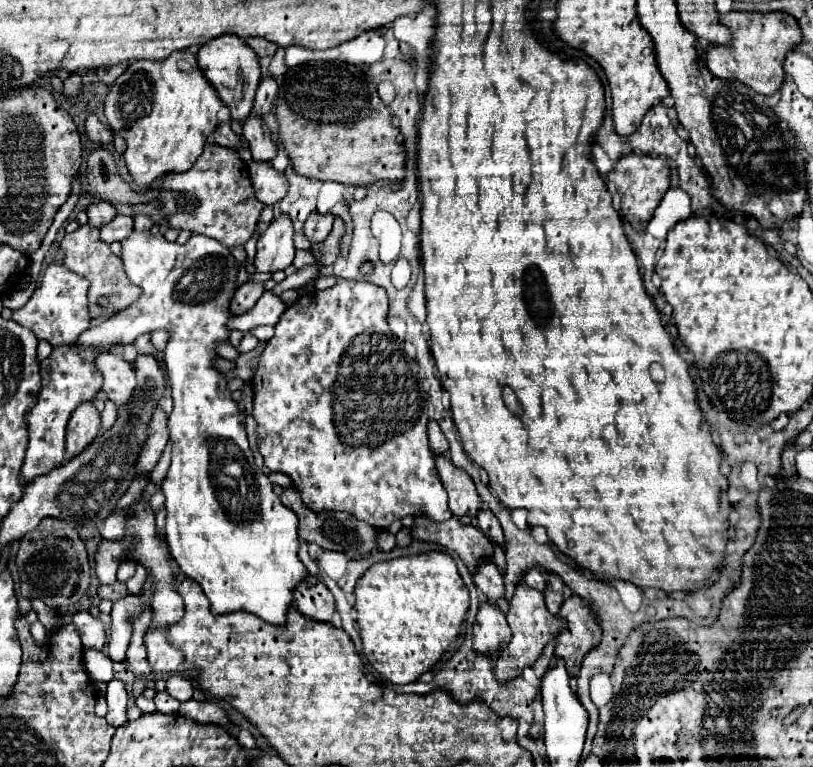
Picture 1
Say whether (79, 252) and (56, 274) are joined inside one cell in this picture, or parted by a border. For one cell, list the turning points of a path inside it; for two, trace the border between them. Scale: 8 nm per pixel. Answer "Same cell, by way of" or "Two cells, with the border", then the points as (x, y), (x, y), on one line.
Two cells, with the border (59, 248), (63, 251), (62, 264), (67, 268), (67, 271), (73, 272), (89, 282), (87, 299), (91, 319)

